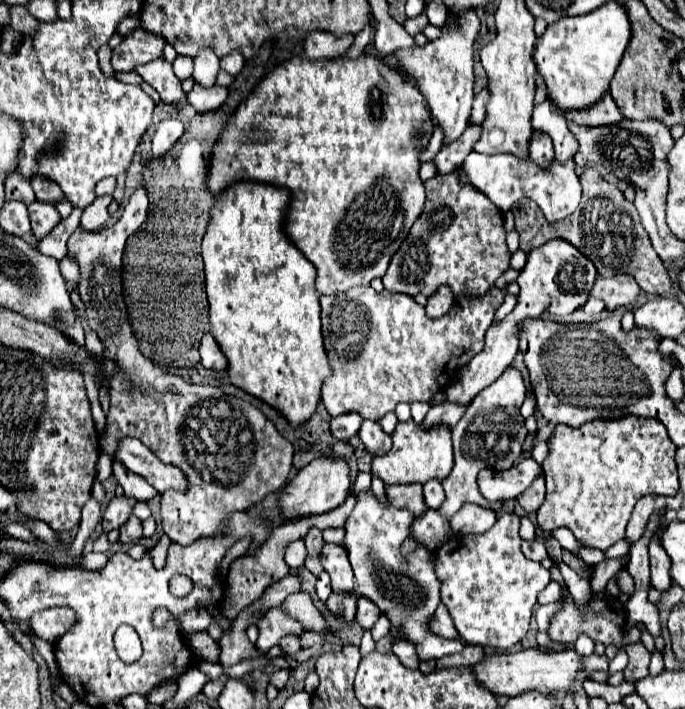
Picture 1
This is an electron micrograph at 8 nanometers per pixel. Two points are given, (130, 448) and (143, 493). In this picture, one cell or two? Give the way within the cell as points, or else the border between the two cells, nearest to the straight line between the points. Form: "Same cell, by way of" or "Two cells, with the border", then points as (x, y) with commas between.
Two cells, with the border (114, 464), (119, 464), (129, 473), (142, 477), (159, 493)

